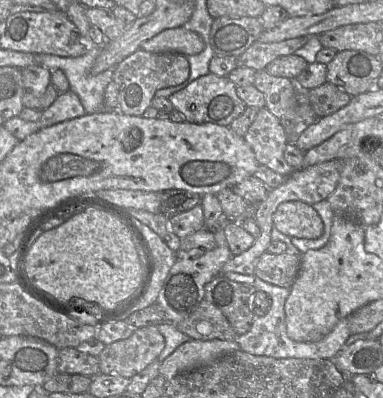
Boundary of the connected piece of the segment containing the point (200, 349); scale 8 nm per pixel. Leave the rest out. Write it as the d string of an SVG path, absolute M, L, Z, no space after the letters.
M189 340L177 347L160 363L159 375L166 381L207 366L220 357L240 350L235 340Z

